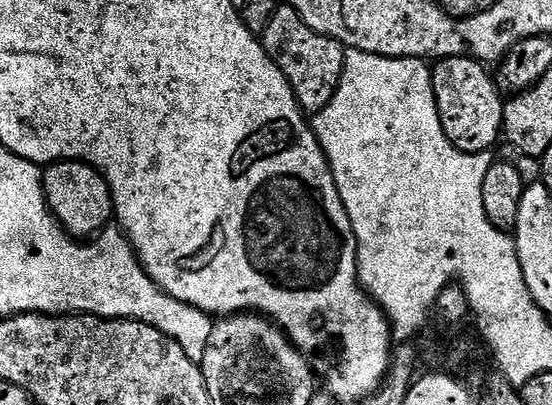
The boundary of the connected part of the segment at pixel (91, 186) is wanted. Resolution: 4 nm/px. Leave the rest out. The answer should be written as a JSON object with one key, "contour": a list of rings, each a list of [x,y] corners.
{"contour":[[[56,161],[43,171],[43,192],[47,198],[47,204],[51,206],[51,212],[58,217],[63,228],[72,237],[94,237],[112,222],[115,203],[111,200],[111,190],[103,174],[90,167],[87,163],[78,161]]]}

